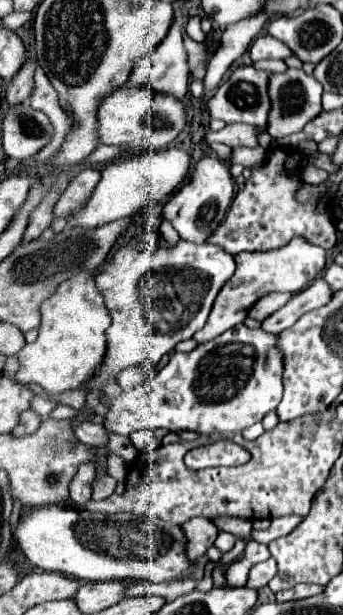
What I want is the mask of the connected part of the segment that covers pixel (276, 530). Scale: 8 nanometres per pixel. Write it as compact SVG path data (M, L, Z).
M286 516L286 518L276 518L272 520L270 528L266 530L252 530L252 538L256 542L264 542L264 544L270 544L272 540L280 538L280 536L286 536L288 532L292 532L298 524L302 522L300 516Z

